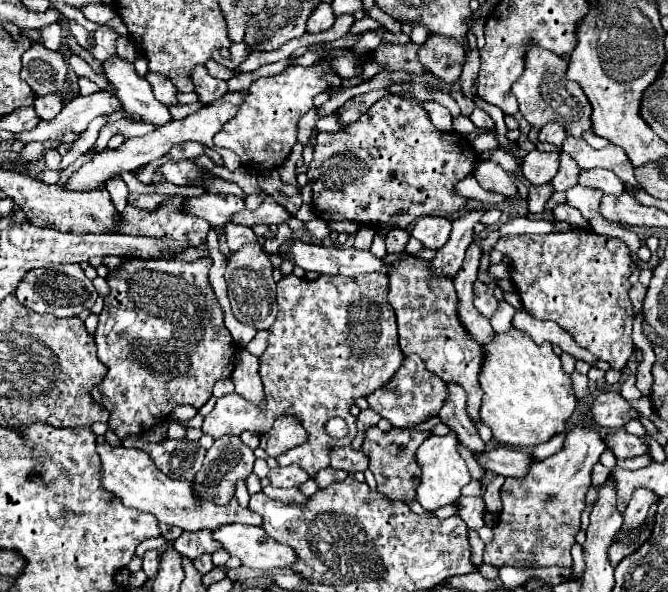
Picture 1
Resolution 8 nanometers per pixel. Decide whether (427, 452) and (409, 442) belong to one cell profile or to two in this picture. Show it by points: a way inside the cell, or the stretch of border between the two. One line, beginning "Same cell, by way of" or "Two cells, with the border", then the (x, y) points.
Two cells, with the border (416, 500), (415, 490), (419, 485), (421, 468), (419, 468), (415, 460), (415, 454), (417, 448), (430, 436)

